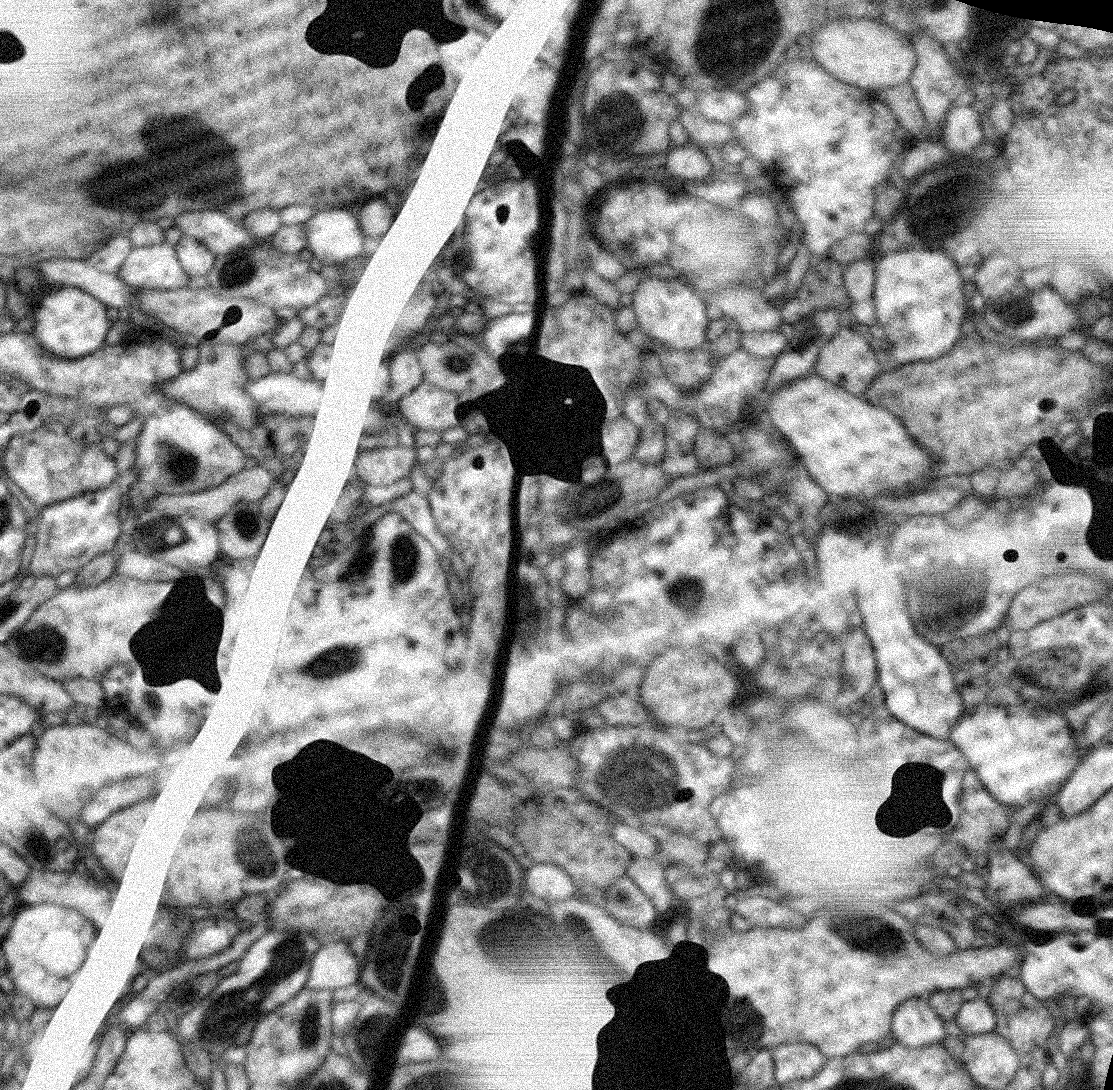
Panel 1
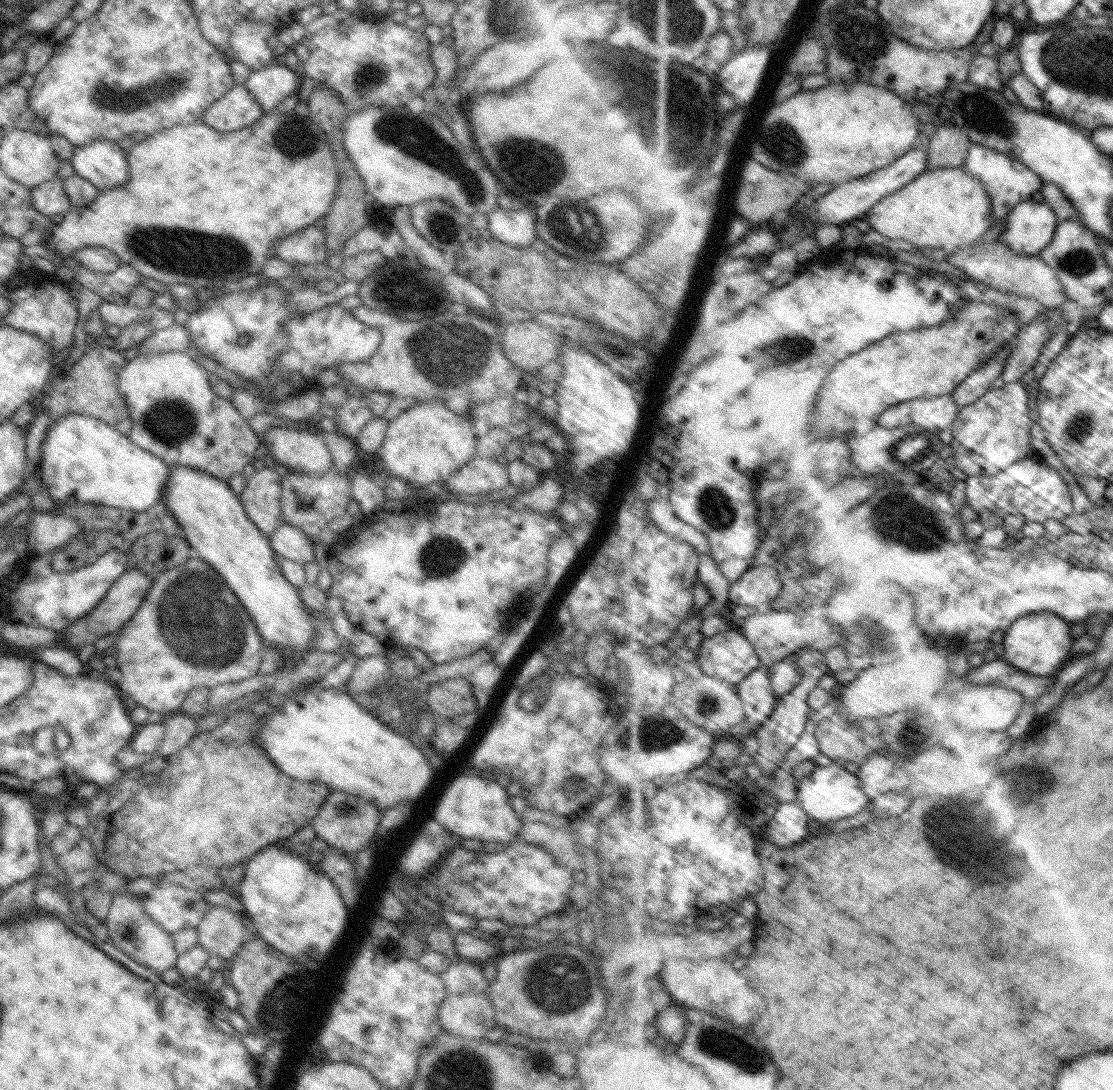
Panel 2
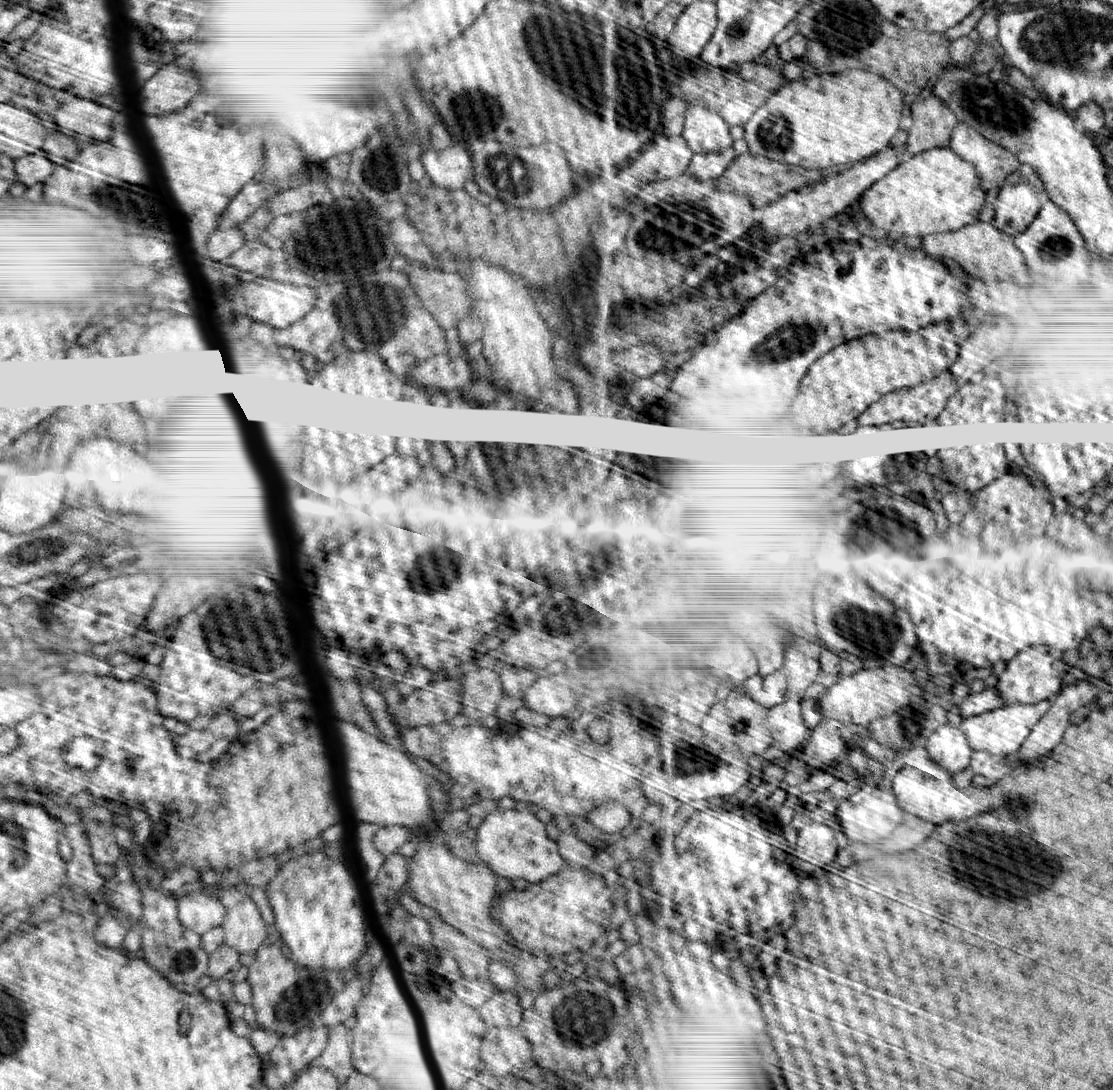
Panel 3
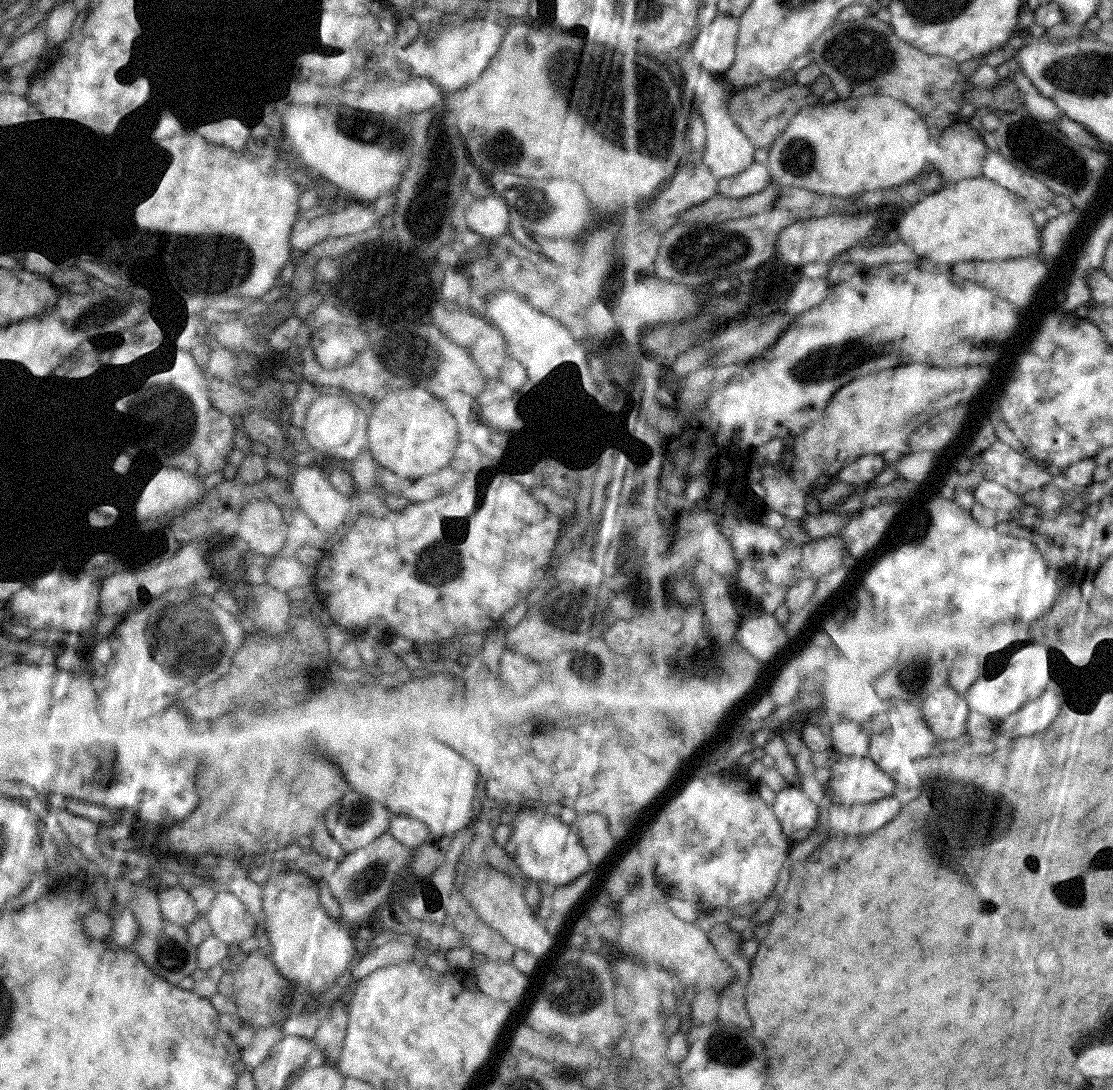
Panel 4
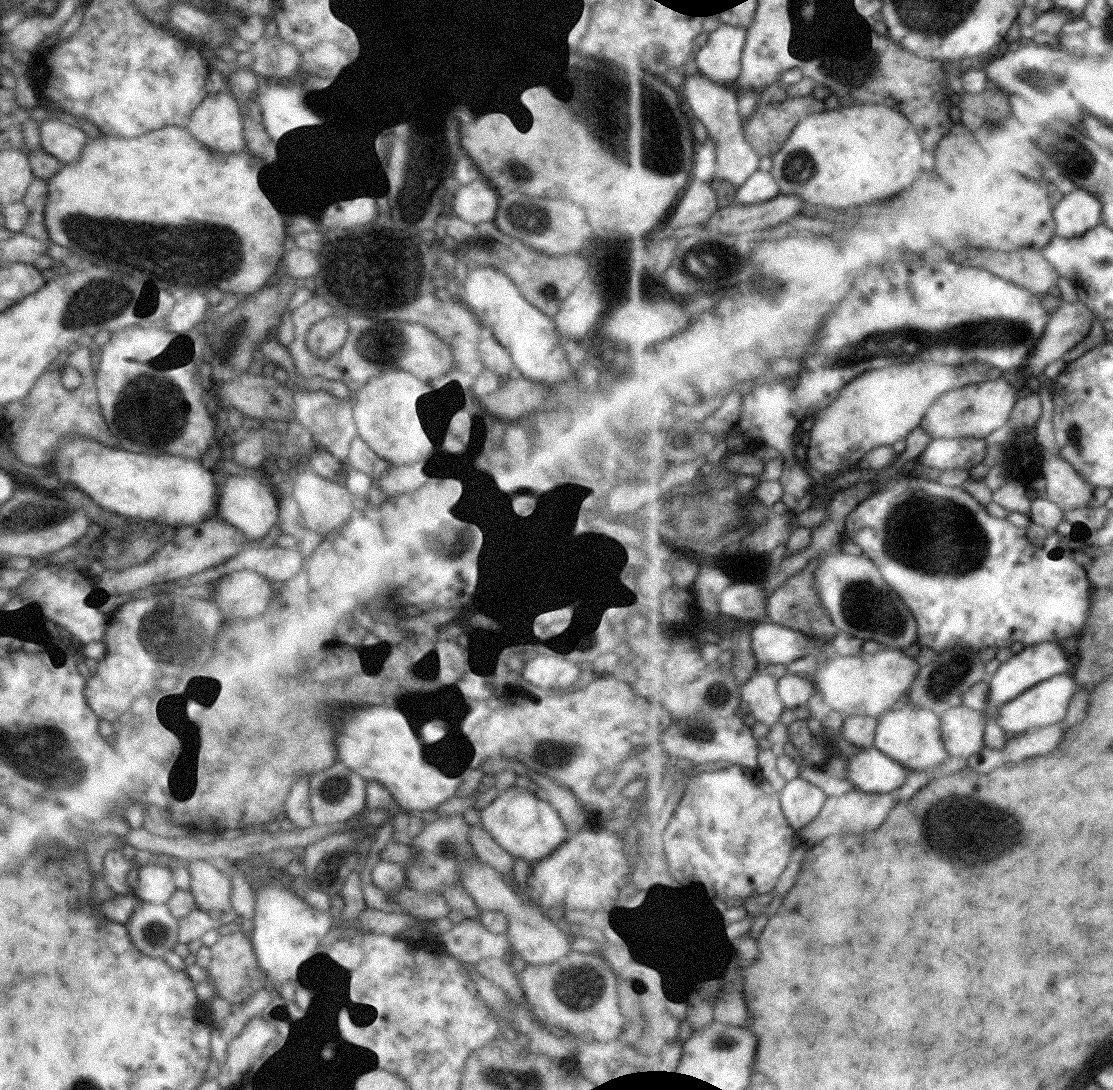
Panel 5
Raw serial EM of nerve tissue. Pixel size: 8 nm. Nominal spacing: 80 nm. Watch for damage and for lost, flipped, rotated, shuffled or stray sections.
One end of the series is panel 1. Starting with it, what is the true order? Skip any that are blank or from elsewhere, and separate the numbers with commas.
1, 2, 3, 4, 5

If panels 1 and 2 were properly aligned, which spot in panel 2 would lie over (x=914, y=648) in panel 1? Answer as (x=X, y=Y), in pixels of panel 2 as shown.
(x=215, y=541)

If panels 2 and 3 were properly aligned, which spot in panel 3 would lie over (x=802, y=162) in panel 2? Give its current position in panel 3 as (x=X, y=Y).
(x=796, y=153)

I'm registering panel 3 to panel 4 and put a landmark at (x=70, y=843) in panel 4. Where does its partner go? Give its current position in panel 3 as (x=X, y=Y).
(x=89, y=851)

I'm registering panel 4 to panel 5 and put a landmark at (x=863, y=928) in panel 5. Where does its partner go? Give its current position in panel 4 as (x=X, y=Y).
(x=861, y=939)

